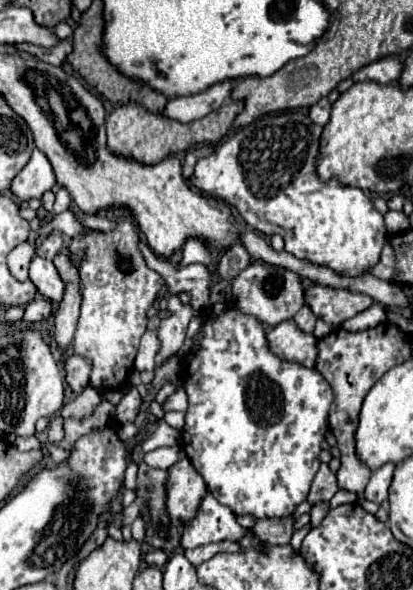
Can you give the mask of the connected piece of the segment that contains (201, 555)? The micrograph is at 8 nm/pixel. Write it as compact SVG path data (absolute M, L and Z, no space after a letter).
M222 541L222 543L210 543L210 545L202 545L202 547L196 547L196 549L186 549L184 555L186 559L192 563L192 565L202 565L204 561L208 561L210 557L214 557L216 553L220 551L236 551L240 549L236 543L230 543L230 541Z

